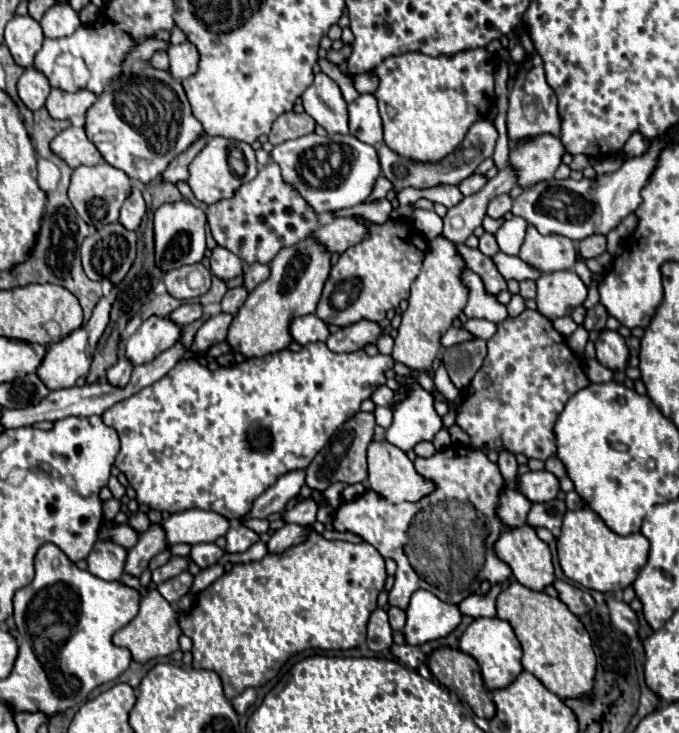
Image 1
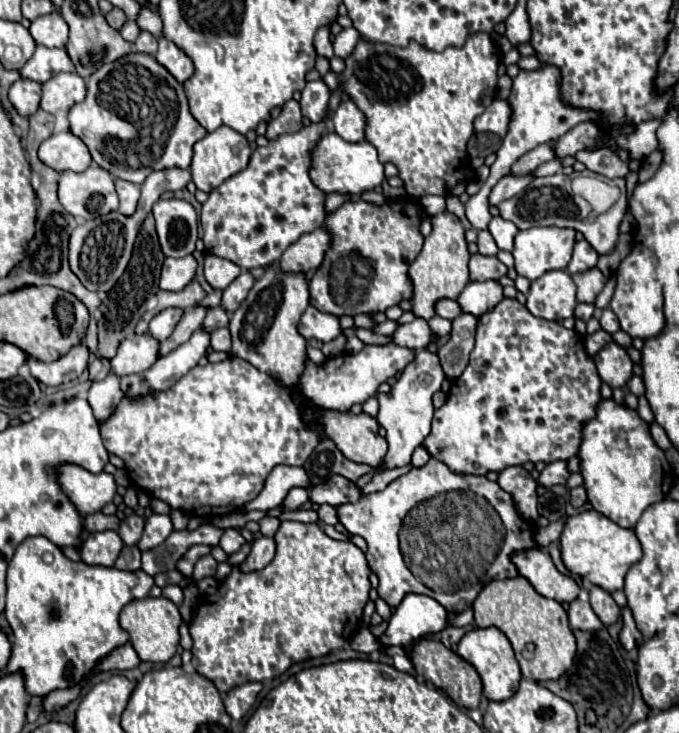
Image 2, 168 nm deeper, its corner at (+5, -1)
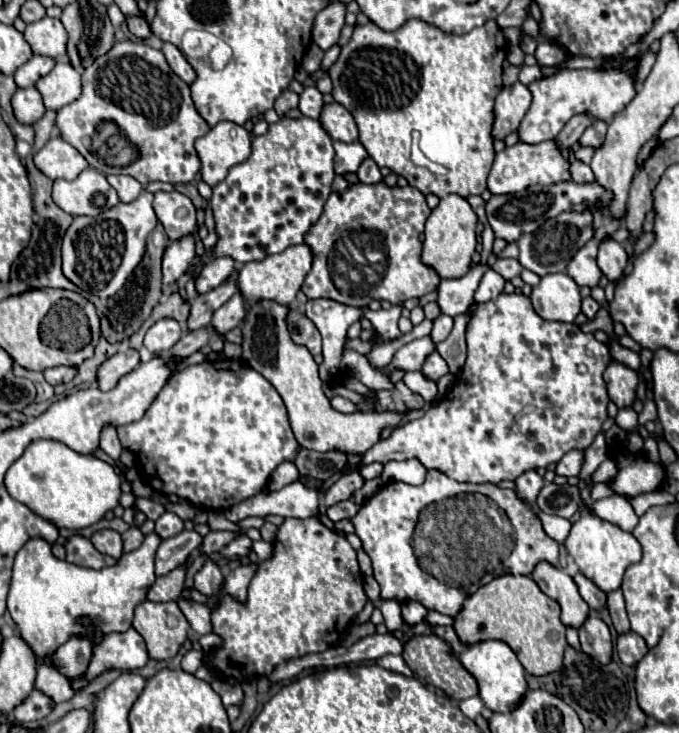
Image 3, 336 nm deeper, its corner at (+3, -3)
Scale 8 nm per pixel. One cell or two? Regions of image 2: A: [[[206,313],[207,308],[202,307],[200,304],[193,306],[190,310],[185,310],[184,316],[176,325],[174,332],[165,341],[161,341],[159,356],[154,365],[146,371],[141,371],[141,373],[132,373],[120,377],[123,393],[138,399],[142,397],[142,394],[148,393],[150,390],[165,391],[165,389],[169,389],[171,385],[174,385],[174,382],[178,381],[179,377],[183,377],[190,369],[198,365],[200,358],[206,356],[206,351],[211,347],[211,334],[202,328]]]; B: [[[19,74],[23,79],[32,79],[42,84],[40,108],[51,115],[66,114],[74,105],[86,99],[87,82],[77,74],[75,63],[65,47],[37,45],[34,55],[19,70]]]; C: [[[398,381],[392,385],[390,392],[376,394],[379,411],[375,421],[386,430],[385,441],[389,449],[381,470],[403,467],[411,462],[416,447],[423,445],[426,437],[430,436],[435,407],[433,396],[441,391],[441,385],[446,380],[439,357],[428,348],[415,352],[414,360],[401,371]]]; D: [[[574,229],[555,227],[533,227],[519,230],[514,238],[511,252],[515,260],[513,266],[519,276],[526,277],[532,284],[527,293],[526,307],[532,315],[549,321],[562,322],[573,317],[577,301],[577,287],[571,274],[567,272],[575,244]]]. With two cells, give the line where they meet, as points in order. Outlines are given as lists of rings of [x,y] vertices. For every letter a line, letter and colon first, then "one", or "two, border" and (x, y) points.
A: two, border (201, 328), (198, 328), (182, 344), (167, 355), (159, 356)
B: two, border (76, 73), (59, 71), (41, 83)
C: one
D: two, border (566, 270), (548, 270), (531, 281)

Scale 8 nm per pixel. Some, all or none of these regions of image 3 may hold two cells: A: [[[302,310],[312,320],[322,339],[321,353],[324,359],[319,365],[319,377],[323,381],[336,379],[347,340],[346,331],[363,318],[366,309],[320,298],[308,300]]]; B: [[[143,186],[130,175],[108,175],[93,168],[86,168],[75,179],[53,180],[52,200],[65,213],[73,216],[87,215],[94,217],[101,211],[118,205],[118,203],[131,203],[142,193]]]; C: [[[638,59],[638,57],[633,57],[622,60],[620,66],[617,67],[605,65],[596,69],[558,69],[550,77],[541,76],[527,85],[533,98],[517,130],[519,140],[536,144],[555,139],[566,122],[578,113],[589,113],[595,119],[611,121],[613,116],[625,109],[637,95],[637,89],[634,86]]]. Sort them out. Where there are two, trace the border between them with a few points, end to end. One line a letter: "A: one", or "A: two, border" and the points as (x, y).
A: one
B: two, border (106, 176), (107, 182), (115, 191), (120, 201)
C: one

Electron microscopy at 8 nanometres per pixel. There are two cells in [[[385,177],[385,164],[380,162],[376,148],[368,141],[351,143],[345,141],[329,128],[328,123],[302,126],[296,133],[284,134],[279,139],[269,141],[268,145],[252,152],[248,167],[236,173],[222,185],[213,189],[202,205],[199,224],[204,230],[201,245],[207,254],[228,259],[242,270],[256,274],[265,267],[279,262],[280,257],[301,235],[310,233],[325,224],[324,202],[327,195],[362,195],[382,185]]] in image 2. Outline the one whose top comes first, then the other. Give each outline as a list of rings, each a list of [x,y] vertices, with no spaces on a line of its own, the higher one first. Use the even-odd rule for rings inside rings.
[[[328,123],[302,126],[302,130],[296,133],[284,134],[279,139],[269,141],[266,146],[258,146],[252,152],[248,167],[244,171],[236,173],[210,192],[207,201],[202,205],[202,211],[198,213],[199,224],[204,230],[201,245],[206,245],[203,247],[205,253],[223,257],[241,267],[242,270],[259,274],[265,267],[279,262],[286,249],[298,241],[301,235],[310,233],[325,224],[326,196],[315,188],[307,168],[311,163],[308,154],[312,146],[328,129]]]
[[[329,128],[322,137],[318,138],[308,154],[311,161],[307,173],[315,188],[325,196],[336,193],[339,195],[362,195],[366,191],[373,191],[382,185],[385,177],[385,164],[380,162],[376,148],[368,141],[351,143],[345,141]]]

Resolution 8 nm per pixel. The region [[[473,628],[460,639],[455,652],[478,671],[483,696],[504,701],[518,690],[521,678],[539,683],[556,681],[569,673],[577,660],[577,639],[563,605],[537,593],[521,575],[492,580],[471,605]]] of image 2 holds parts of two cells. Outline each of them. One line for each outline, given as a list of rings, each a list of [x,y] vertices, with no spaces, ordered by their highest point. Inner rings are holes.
[[[521,575],[492,580],[477,594],[471,605],[474,613],[473,626],[498,627],[512,645],[519,663],[522,678],[539,683],[556,681],[569,673],[577,660],[577,639],[569,624],[563,605],[537,593]]]
[[[476,627],[460,639],[455,652],[469,661],[478,671],[483,685],[483,696],[489,701],[504,701],[518,690],[519,681],[522,678],[521,669],[515,656],[515,651],[508,637],[498,627]]]

